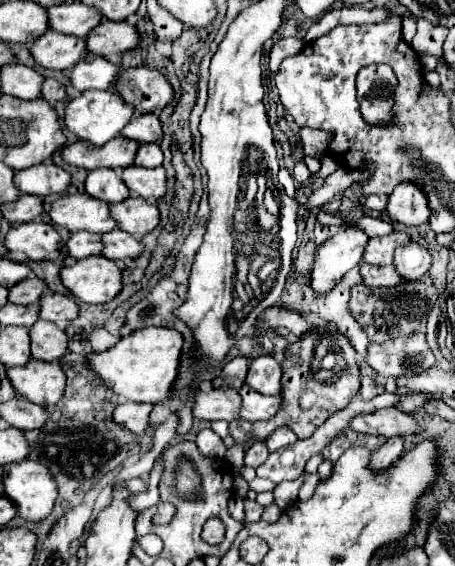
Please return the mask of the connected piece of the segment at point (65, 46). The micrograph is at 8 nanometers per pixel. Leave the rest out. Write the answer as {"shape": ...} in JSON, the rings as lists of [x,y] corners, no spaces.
{"shape":[[[54,30],[40,36],[30,46],[30,52],[40,66],[52,70],[72,70],[80,60],[90,54],[84,38],[60,34]]]}

